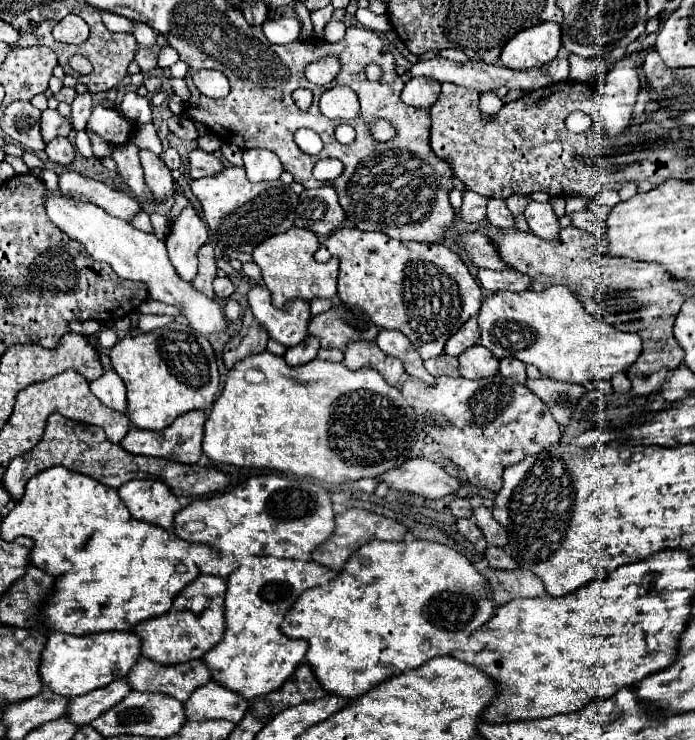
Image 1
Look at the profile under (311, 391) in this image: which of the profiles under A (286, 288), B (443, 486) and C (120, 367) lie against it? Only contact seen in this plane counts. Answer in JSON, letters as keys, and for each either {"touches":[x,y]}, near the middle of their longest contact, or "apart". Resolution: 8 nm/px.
{"A":"apart","B":{"touches":[398,466]},"C":{"touches":[217,395]}}

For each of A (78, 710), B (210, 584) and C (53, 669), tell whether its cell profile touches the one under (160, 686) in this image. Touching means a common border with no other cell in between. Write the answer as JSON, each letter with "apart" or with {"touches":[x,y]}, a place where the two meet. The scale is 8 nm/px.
{"A":{"touches":[128,684]},"B":{"touches":[166,664]},"C":{"touches":[131,667]}}

